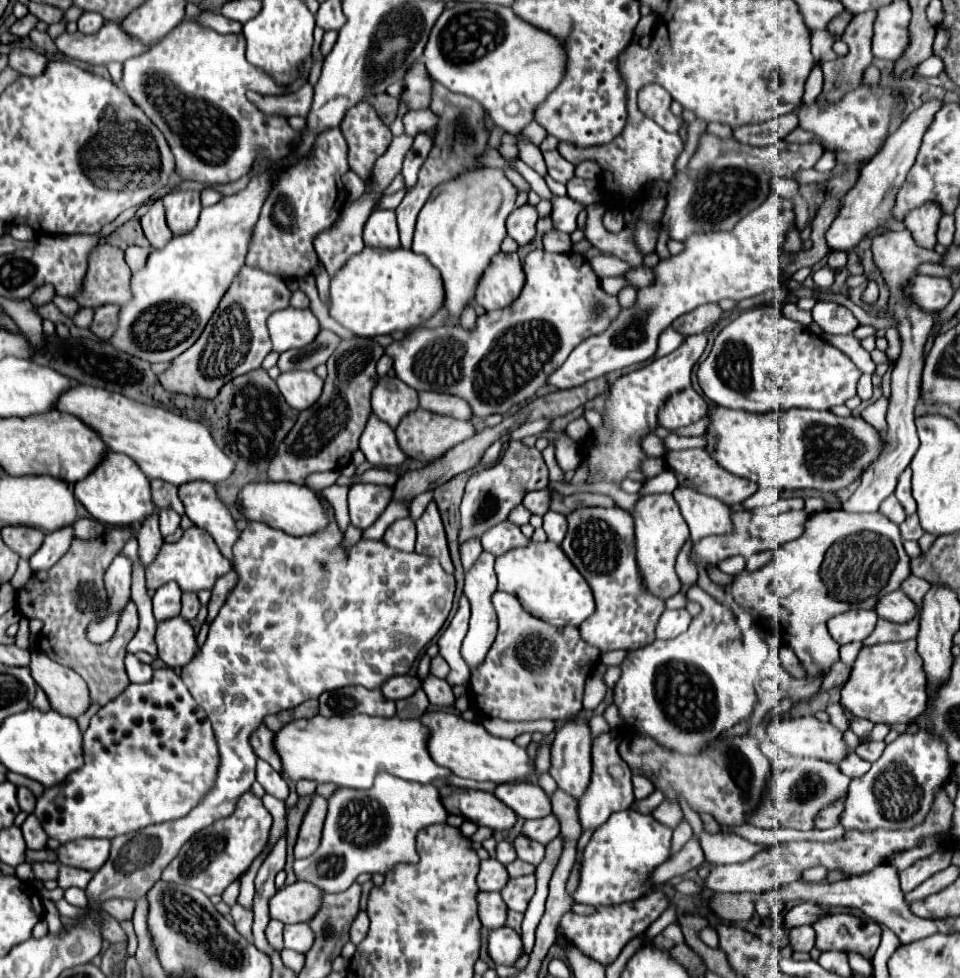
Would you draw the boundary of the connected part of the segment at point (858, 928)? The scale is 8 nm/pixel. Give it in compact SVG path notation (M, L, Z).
M827 915L813 923L821 951L857 951L871 959L881 941L881 927L875 921L855 915Z

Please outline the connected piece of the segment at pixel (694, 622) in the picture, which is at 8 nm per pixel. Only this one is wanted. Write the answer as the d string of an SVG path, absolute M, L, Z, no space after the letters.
M721 601L719 605L709 603L707 607L701 607L701 613L691 619L689 629L679 637L669 641L653 641L651 645L645 645L637 651L629 651L629 655L621 663L621 677L615 685L613 699L621 715L617 713L615 705L609 705L603 713L611 731L621 729L623 717L625 725L629 729L635 729L635 733L651 735L663 747L691 755L717 735L737 725L741 719L749 717L753 713L757 697L753 685L743 673L743 643L733 611Z

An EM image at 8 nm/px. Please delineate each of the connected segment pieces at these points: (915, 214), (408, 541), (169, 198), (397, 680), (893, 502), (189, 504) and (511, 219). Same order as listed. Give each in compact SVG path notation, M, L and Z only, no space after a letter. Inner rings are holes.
M925 203L907 215L905 225L911 231L917 245L921 245L923 249L933 249L937 243L935 233L939 219L941 219L941 209L935 203Z
M399 519L395 521L383 535L383 541L389 547L399 551L415 551L415 523L413 519Z
M199 191L167 193L163 197L163 205L167 215L167 225L173 231L173 235L183 235L195 227L201 211Z
M399 675L399 677L391 677L385 685L383 685L383 695L397 701L397 699L405 699L411 697L419 687L421 687L421 679L419 677L411 677L411 675Z
M889 495L889 497L881 503L879 511L881 511L883 515L887 515L891 521L898 525L906 519L905 509L903 509L903 505L897 501L895 495Z
M191 481L189 485L179 485L179 499L183 501L189 519L197 527L209 531L223 557L231 561L231 549L239 539L239 531L229 509L221 505L213 485L209 485L209 481Z
M523 205L511 211L507 217L507 233L519 243L527 245L535 237L535 223L537 223L537 209L533 205Z

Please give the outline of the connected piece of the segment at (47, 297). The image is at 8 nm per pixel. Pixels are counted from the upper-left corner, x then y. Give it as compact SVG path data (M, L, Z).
M43 285L41 289L33 291L33 295L31 295L29 299L31 299L33 305L45 305L45 303L53 301L53 297L55 297L55 293L53 293L53 285Z

